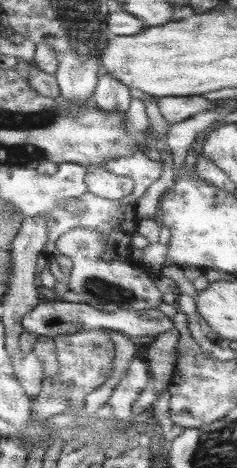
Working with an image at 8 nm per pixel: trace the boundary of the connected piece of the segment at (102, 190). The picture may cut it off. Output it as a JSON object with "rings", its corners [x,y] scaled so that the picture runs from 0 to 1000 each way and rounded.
{"rings":[[[376,353],[354,357],[350,389],[367,408],[409,421],[485,427],[557,408],[557,385],[447,368],[426,357]]]}

